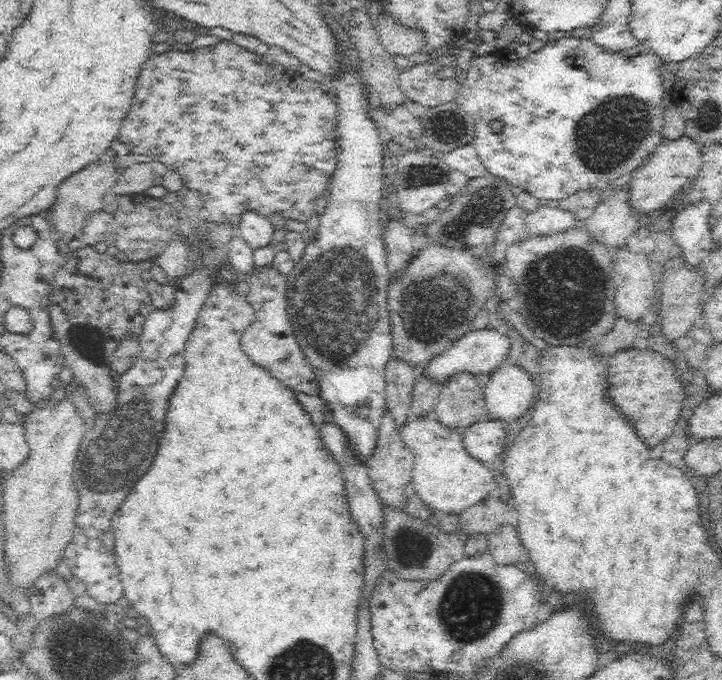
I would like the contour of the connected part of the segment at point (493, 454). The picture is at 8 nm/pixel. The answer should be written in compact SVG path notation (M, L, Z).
M487 416L461 429L468 453L488 463L498 458L513 438L509 427L498 417Z

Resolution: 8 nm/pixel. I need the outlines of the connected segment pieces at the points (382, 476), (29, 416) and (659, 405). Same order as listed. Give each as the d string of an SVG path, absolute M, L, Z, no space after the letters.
M384 405L381 423L374 448L369 456L370 479L381 502L400 508L405 502L404 488L411 479L415 455L408 449L398 429L396 417L388 405Z
M67 395L61 400L55 400L48 402L48 406L41 406L40 403L37 405L33 405L29 411L26 411L20 419L20 423L24 426L24 438L26 438L26 444L28 445L29 451L25 456L23 461L20 461L20 464L10 472L10 480L2 479L1 481L1 498L3 499L3 509L4 509L4 522L6 529L6 544L5 551L6 555L8 555L8 563L10 563L10 577L14 579L14 581L18 581L20 585L24 585L24 587L30 586L33 580L38 578L39 574L42 574L42 571L56 568L58 559L63 556L63 550L65 544L70 542L72 538L72 533L75 527L75 514L77 509L77 502L79 499L79 490L76 486L76 462L78 460L80 448L82 442L84 440L84 436L89 430L86 427L86 421L82 418L82 414L80 414L80 410L76 408L76 404L72 402L71 396Z
M630 348L608 356L608 363L612 368L612 394L616 394L616 402L620 402L620 406L624 406L624 410L628 410L628 414L632 414L632 422L636 422L640 434L644 434L644 440L653 448L657 445L673 440L673 433L680 420L682 408L686 404L686 389L684 389L684 381L680 377L680 367L676 362L666 357L666 355L650 348Z

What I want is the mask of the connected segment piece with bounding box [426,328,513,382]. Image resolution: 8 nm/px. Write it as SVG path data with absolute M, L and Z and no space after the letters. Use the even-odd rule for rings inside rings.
M480 328L474 332L468 332L465 336L454 341L446 352L439 353L434 360L426 365L428 373L441 382L456 371L472 371L478 375L480 373L489 374L497 366L504 363L504 358L508 356L508 352L512 350L512 336L508 336L506 332L498 330L498 328Z

